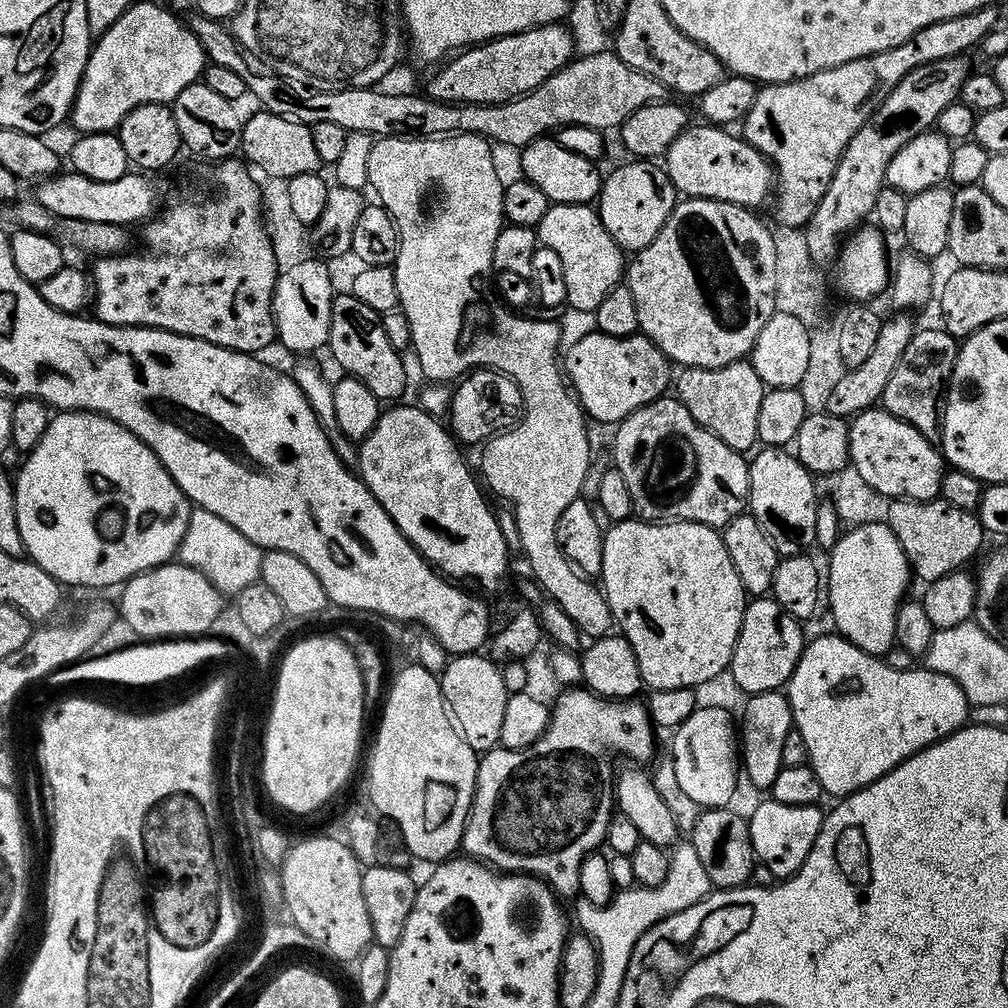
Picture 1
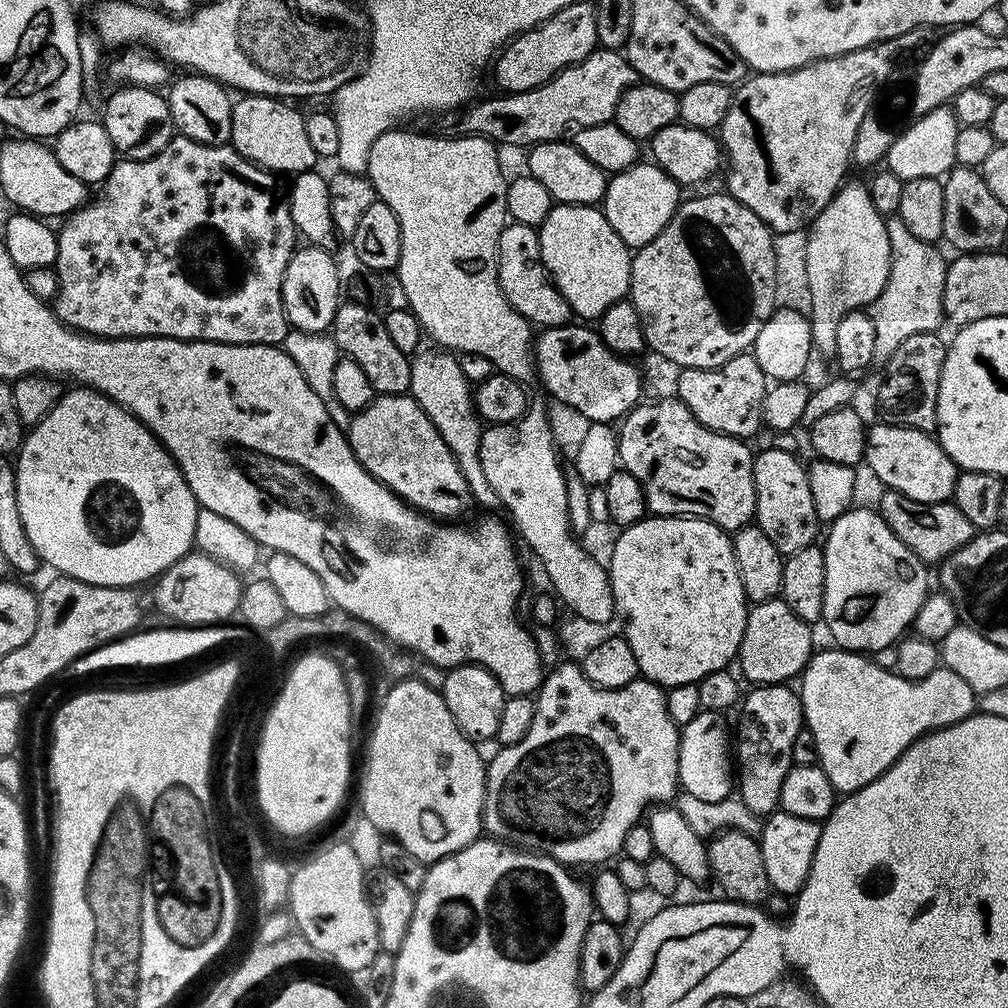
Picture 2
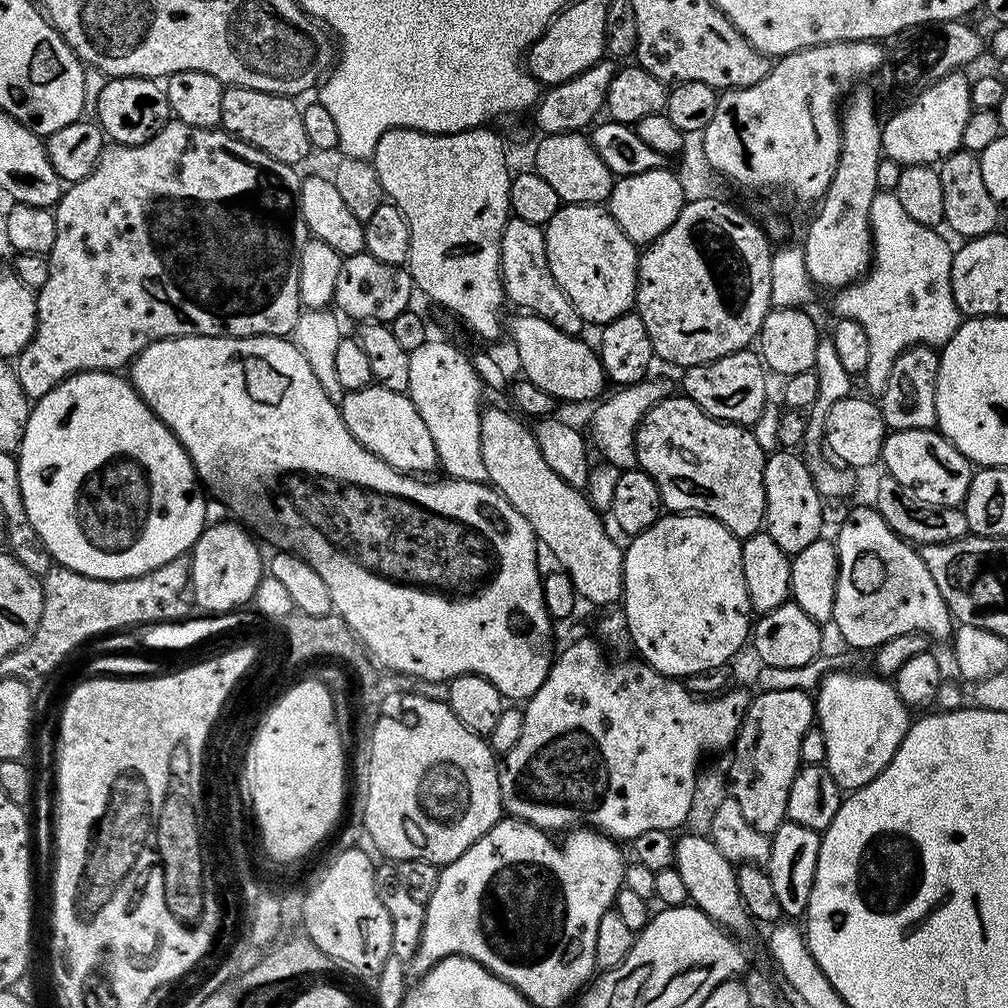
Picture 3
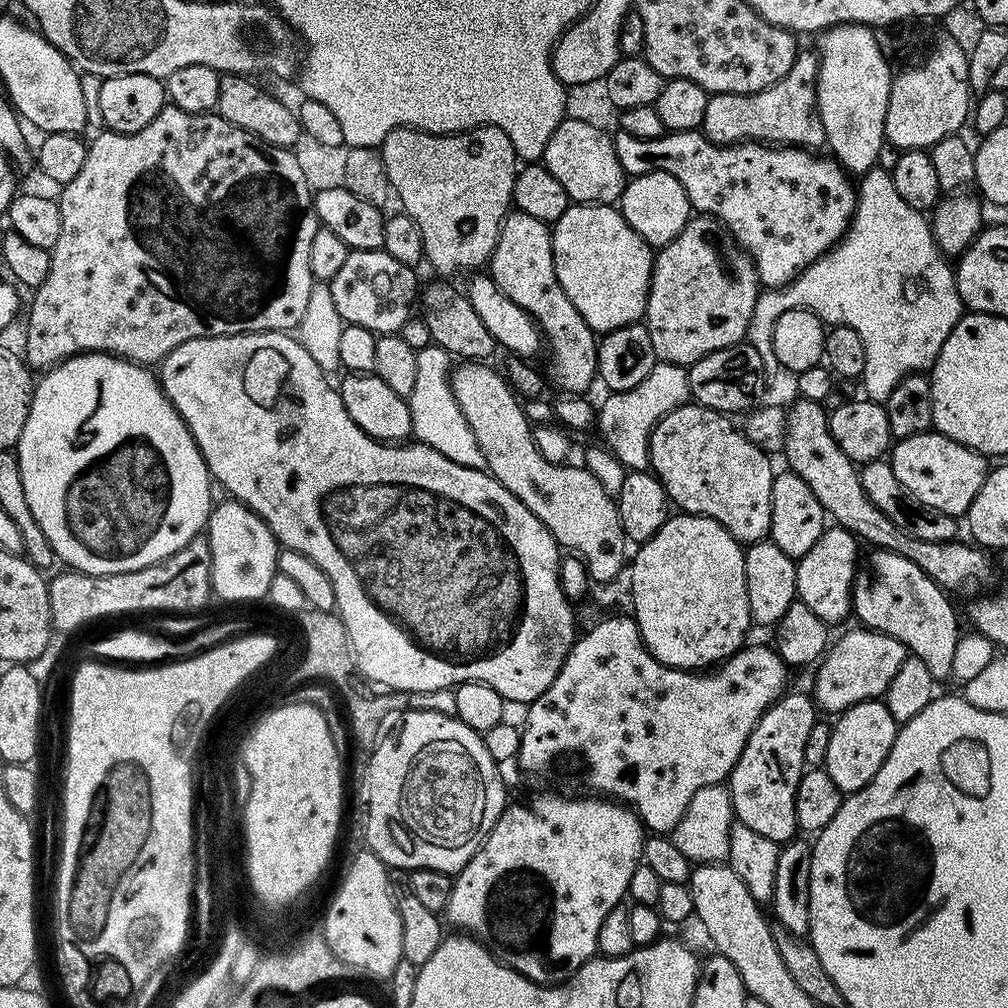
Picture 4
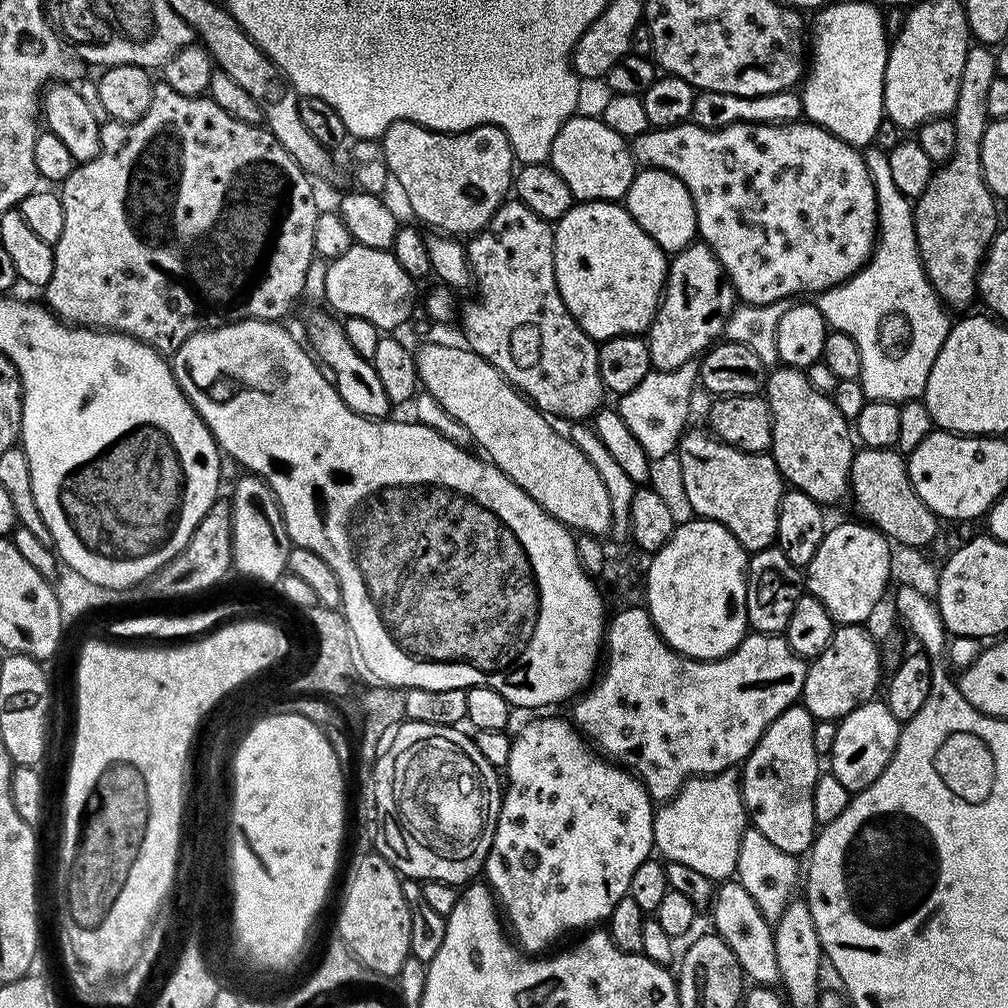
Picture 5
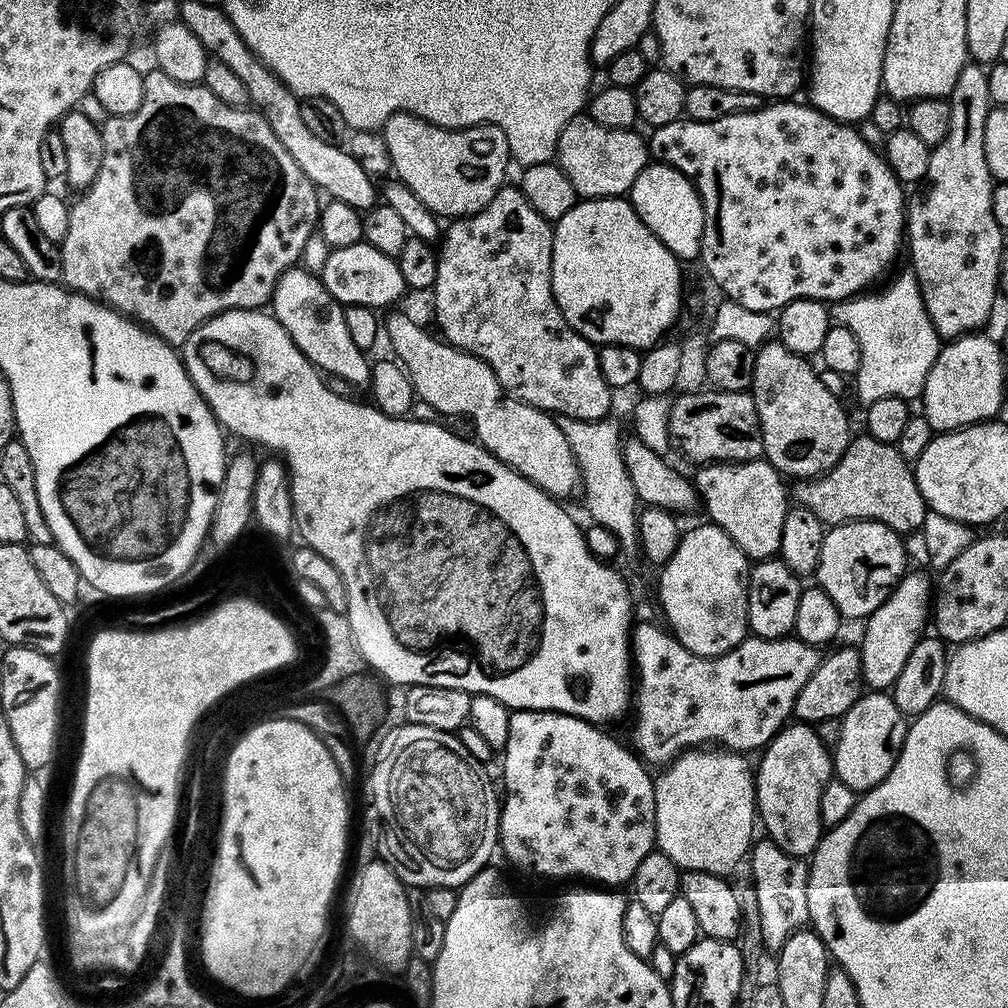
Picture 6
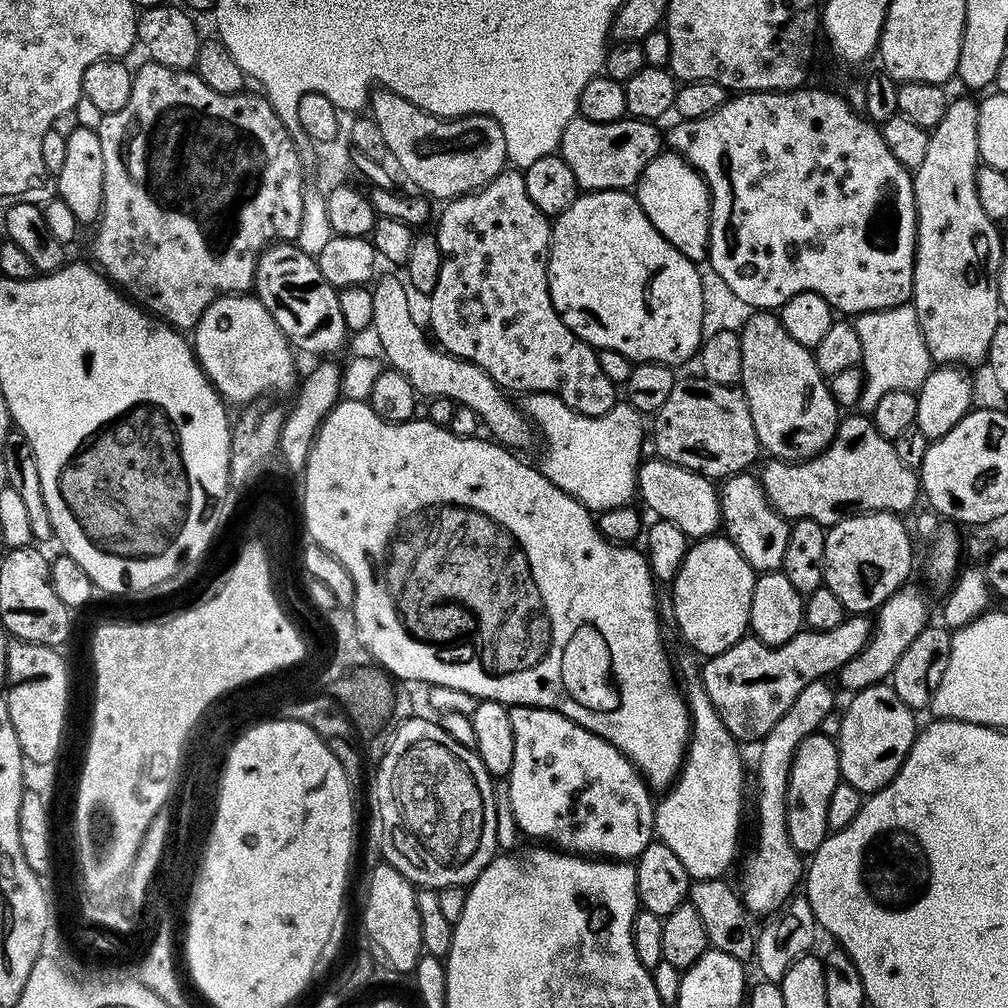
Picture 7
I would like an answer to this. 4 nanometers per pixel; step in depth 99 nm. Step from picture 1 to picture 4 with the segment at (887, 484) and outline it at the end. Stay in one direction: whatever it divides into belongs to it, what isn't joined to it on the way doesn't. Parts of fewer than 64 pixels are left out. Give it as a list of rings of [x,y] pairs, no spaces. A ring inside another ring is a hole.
[[[935,430],[895,441],[890,449],[890,463],[894,478],[902,482],[908,495],[916,497],[923,507],[957,518],[967,513],[970,502],[974,502],[978,490],[982,490],[982,482],[990,471],[989,461],[979,452]]]

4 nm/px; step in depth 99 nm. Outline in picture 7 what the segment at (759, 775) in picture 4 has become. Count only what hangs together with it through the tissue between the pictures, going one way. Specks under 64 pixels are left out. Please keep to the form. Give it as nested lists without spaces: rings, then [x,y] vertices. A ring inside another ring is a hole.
[[[821,734],[807,736],[796,748],[792,759],[786,798],[786,826],[790,842],[796,847],[797,852],[816,852],[818,846],[822,846],[822,842],[830,835],[826,809],[830,807],[830,794],[834,794],[834,786],[841,782],[840,749],[837,741]]]

